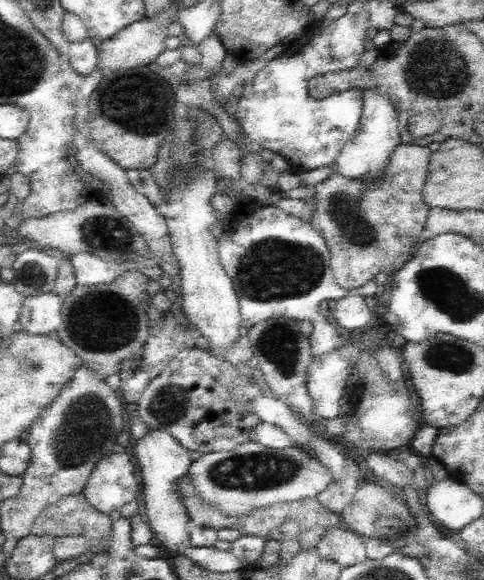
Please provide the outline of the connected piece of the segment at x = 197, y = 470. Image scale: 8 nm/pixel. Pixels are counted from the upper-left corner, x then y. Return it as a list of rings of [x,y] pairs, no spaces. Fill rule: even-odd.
[[[251,440],[239,443],[233,451],[204,453],[193,460],[188,473],[201,499],[229,515],[249,513],[253,507],[271,503],[316,497],[333,481],[330,469],[311,458],[306,449],[297,445],[273,449]]]

